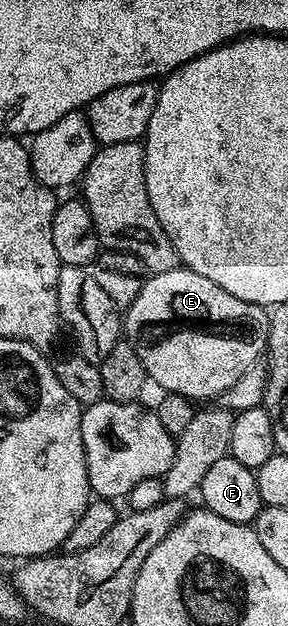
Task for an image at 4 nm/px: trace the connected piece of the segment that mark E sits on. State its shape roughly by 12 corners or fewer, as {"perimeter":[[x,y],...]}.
{"perimeter":[[179,268],[124,334],[163,391],[217,399],[267,353],[270,314]]}

